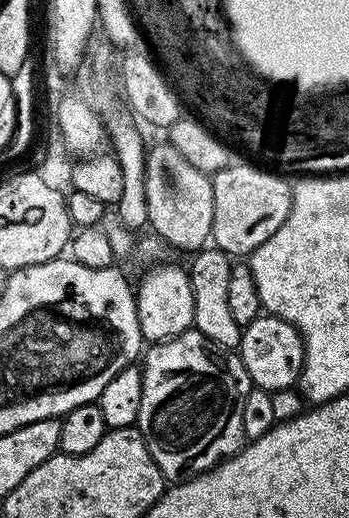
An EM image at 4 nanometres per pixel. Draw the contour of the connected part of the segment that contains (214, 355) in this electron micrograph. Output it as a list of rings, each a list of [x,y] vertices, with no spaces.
[[[192,329],[163,343],[150,344],[142,356],[141,370],[143,384],[137,426],[168,484],[184,483],[186,479],[204,475],[245,446],[241,416],[245,397],[249,397],[253,384],[241,357],[234,350],[219,347],[209,341],[209,337]]]

